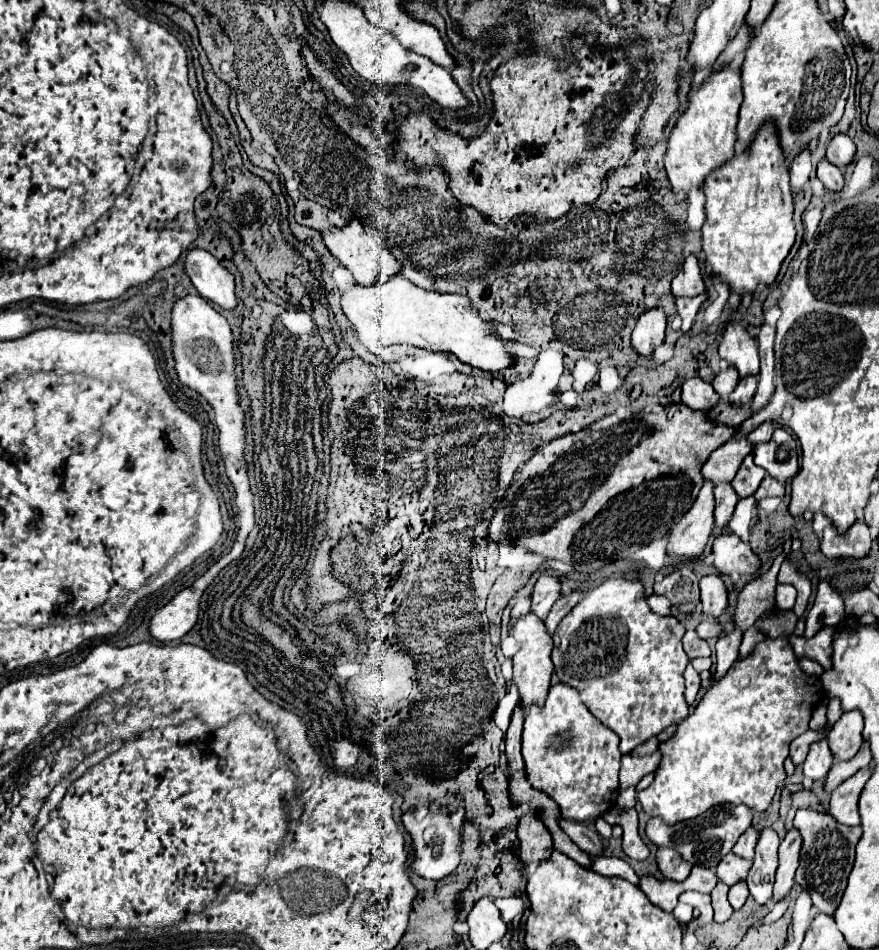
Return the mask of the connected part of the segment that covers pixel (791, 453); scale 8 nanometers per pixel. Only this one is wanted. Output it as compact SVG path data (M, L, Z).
M776 428L770 442L756 444L754 460L778 482L786 482L798 472L798 446L784 428Z

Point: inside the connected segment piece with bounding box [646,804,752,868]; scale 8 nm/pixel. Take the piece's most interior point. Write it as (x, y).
(705, 840)

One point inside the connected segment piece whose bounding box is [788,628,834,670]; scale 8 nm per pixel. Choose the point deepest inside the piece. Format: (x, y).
(818, 648)

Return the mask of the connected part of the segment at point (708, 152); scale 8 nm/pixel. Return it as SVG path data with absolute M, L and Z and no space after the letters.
M726 64L722 70L710 74L704 80L702 88L694 94L690 106L682 110L668 140L664 166L674 194L686 196L692 188L700 188L710 172L714 172L734 156L736 120L740 104L740 72L736 68Z

